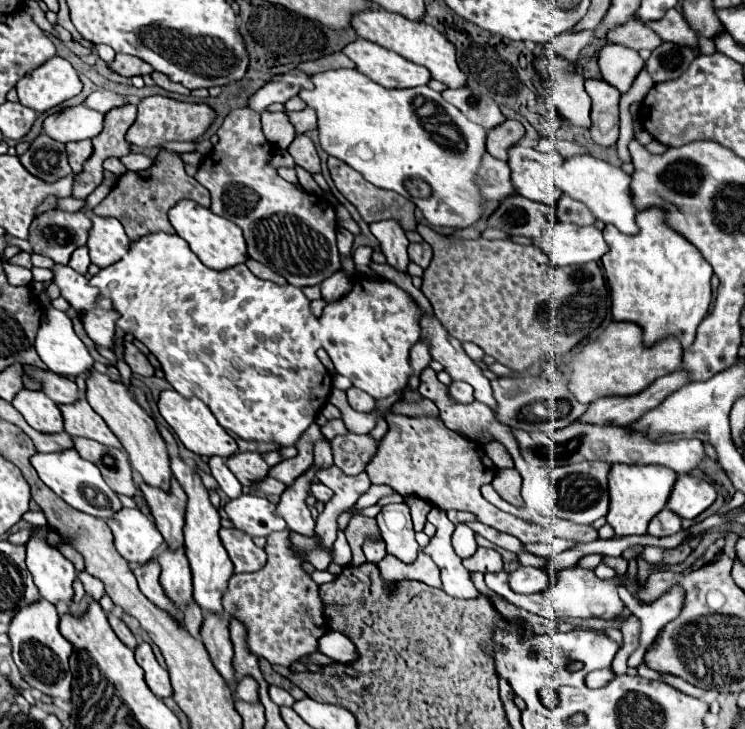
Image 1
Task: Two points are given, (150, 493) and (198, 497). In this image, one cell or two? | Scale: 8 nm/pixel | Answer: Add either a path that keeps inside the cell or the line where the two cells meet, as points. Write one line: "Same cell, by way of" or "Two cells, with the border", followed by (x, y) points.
Two cells, with the border (174, 478), (179, 482), (179, 485), (181, 485), (183, 491), (185, 491), (188, 497), (187, 510), (185, 515), (184, 548)

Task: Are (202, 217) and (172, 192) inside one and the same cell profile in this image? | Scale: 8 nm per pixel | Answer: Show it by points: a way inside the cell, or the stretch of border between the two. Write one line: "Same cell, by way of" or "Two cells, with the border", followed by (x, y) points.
Two cells, with the border (175, 234), (175, 230), (168, 218), (168, 212), (179, 201), (192, 199), (195, 203), (210, 208)

